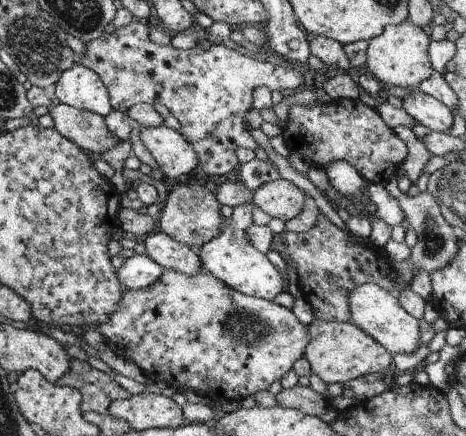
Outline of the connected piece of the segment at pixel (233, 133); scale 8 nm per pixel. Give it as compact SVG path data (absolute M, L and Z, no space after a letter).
M133 19L128 25L119 27L112 32L102 33L102 36L88 41L85 50L75 57L75 61L94 70L102 79L109 92L112 108L125 112L138 103L164 104L180 123L180 134L193 146L197 154L195 173L204 172L208 176L218 176L221 179L233 177L240 167L236 157L237 148L258 150L259 145L254 141L251 130L245 121L245 114L253 106L253 92L256 87L268 87L273 90L294 90L304 84L304 75L294 67L273 64L268 60L257 60L248 57L238 50L227 48L220 40L213 40L209 50L196 46L183 50L172 45L161 46L152 42L149 36L151 28L146 21Z

